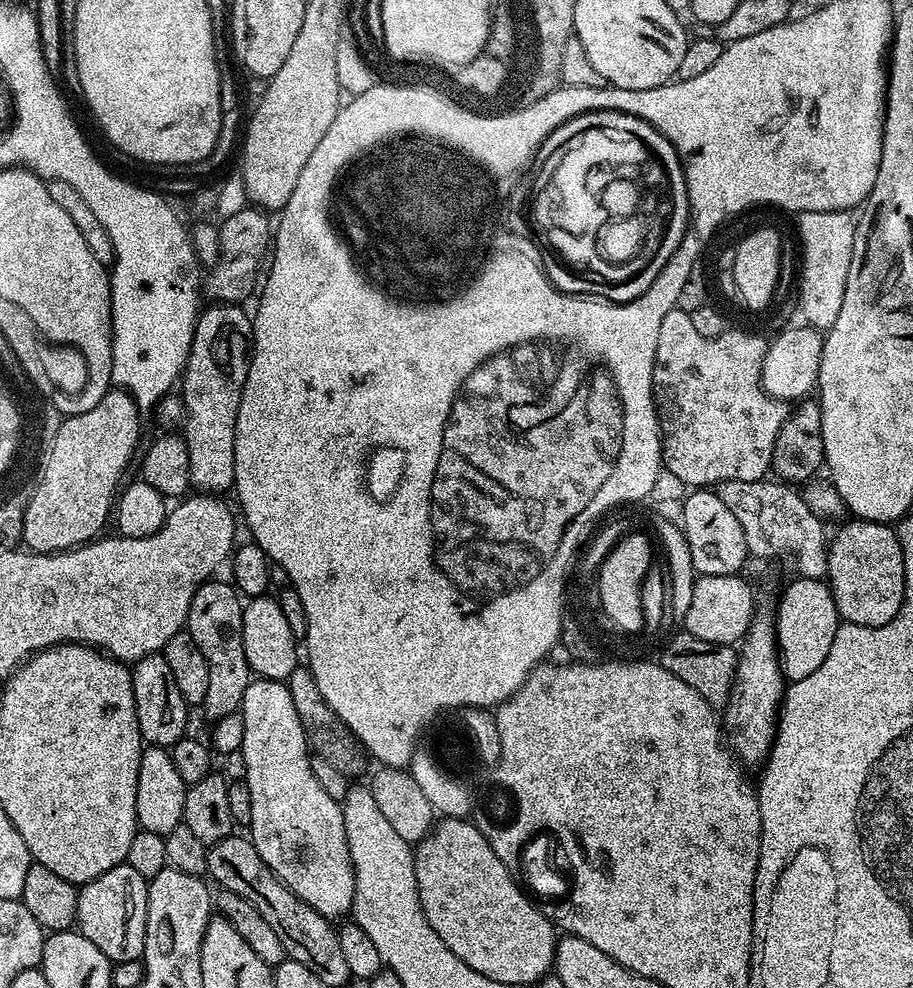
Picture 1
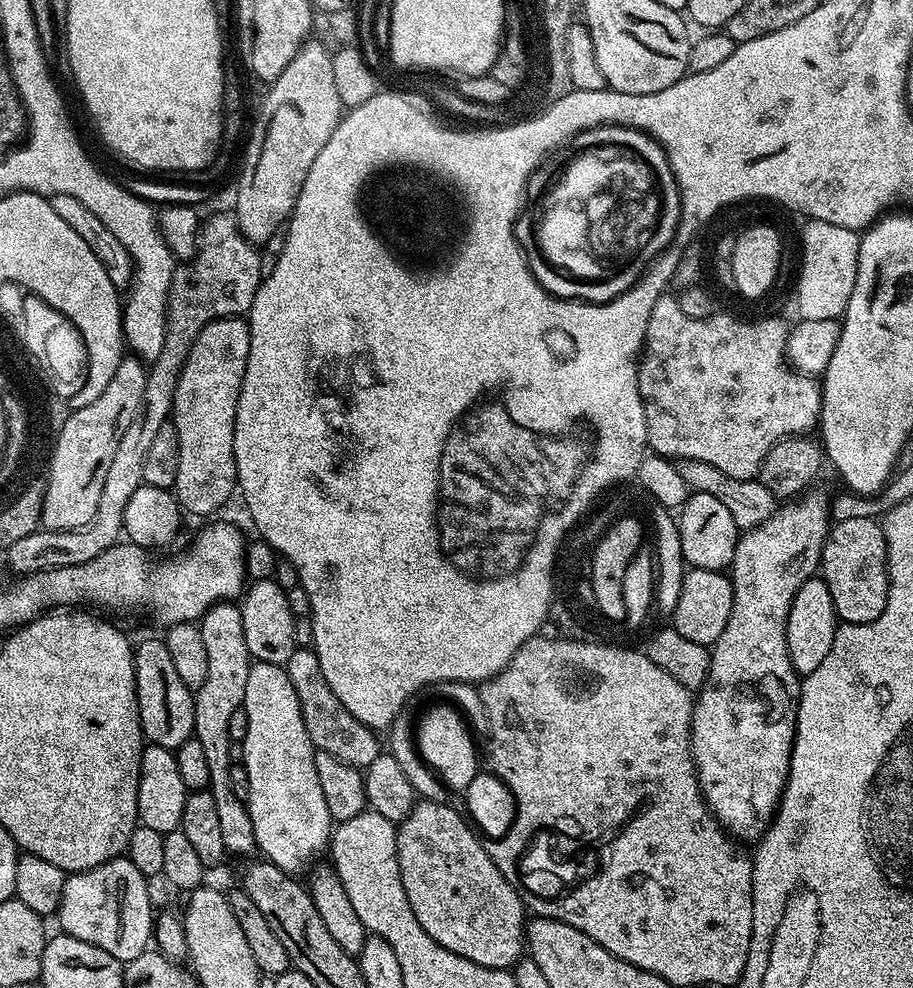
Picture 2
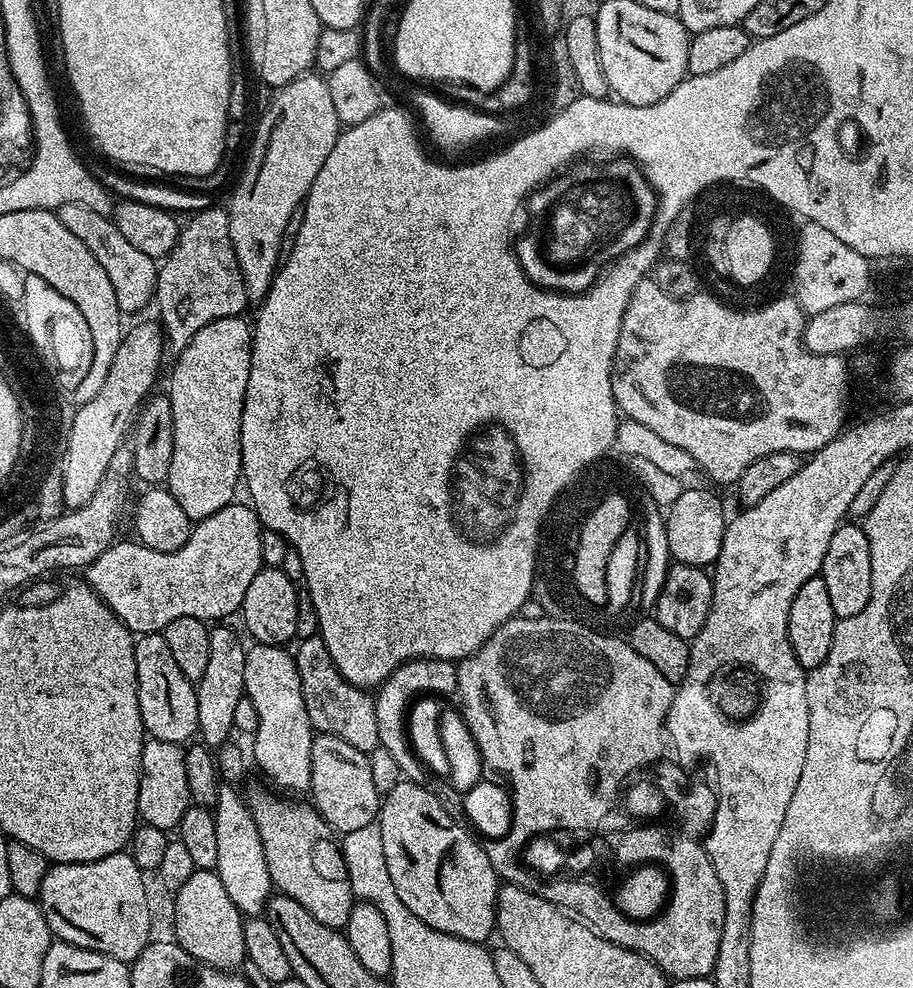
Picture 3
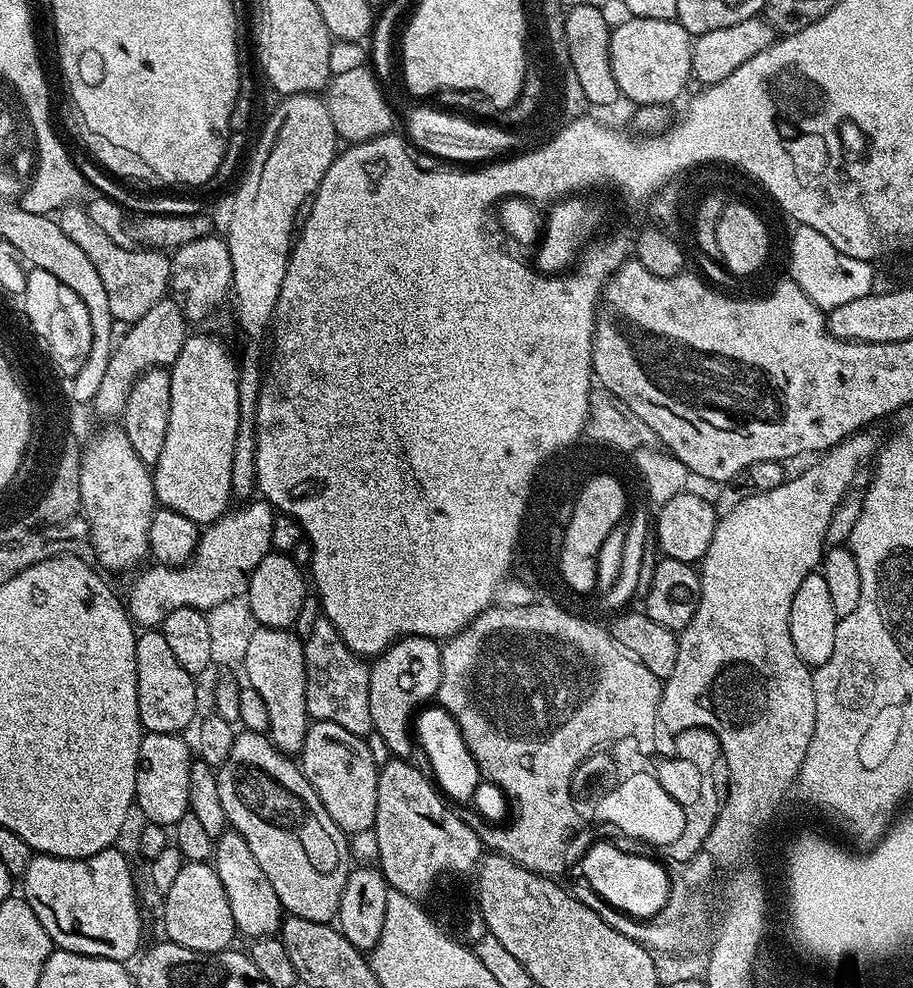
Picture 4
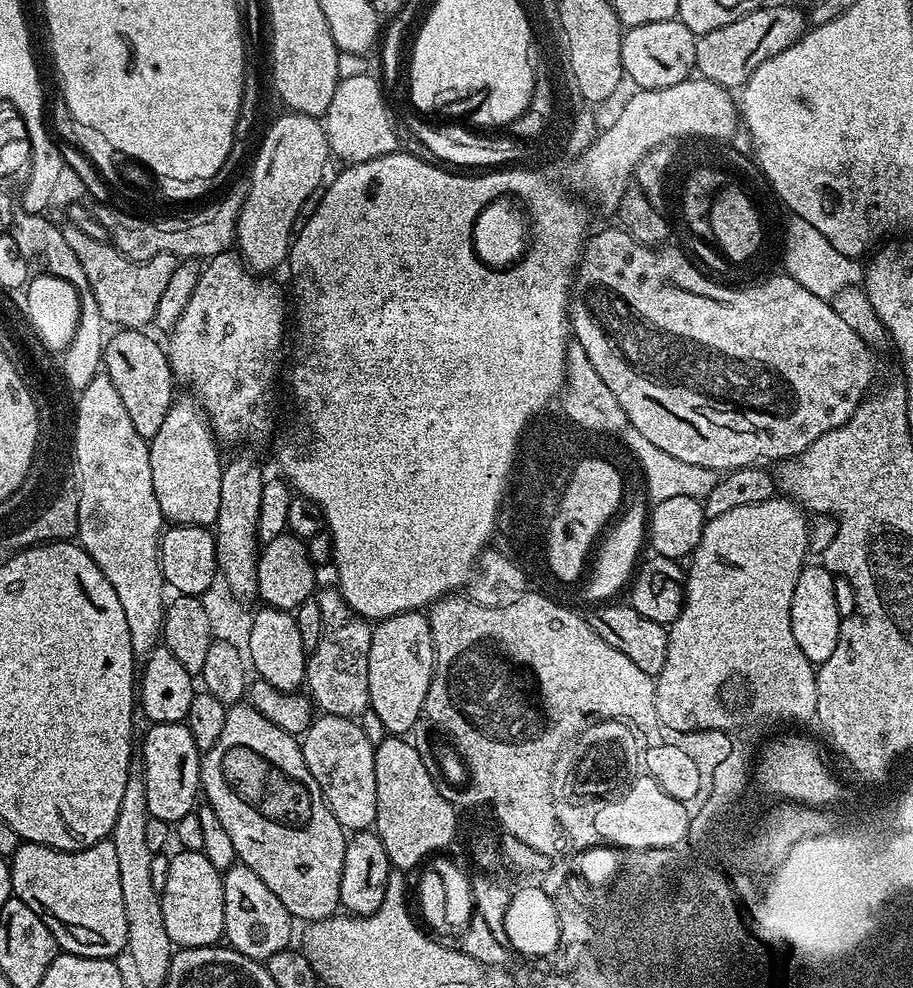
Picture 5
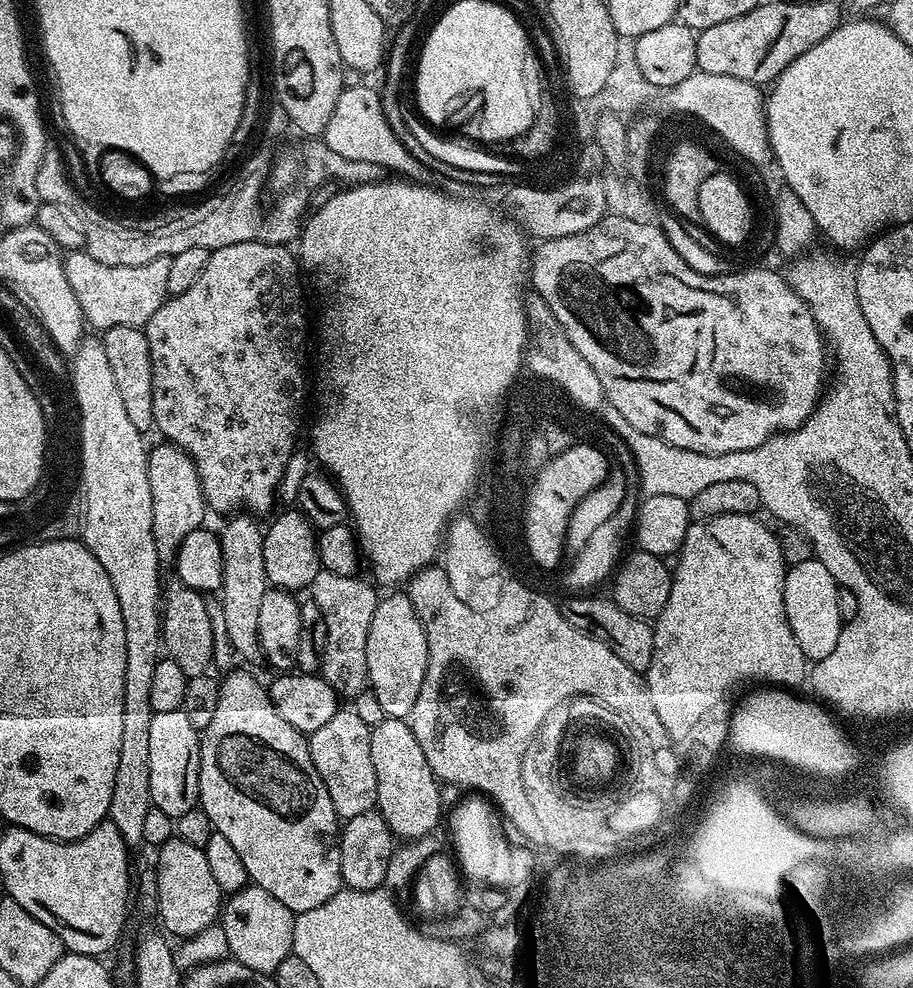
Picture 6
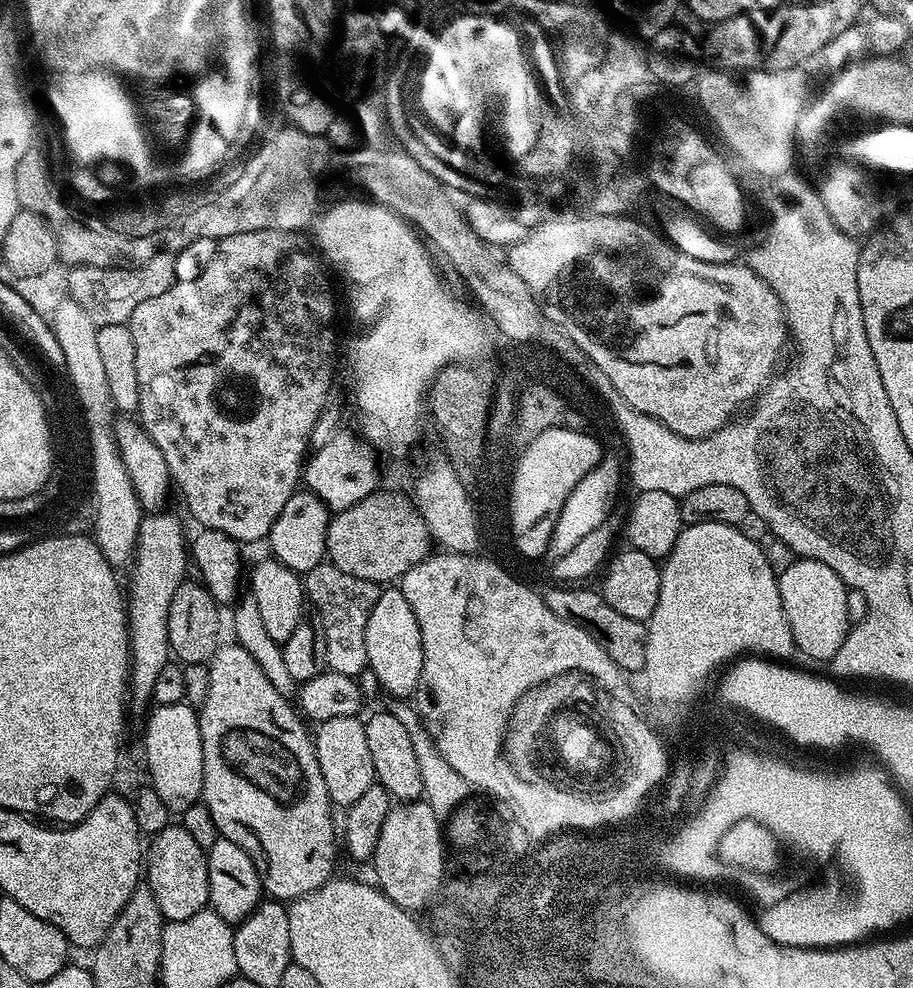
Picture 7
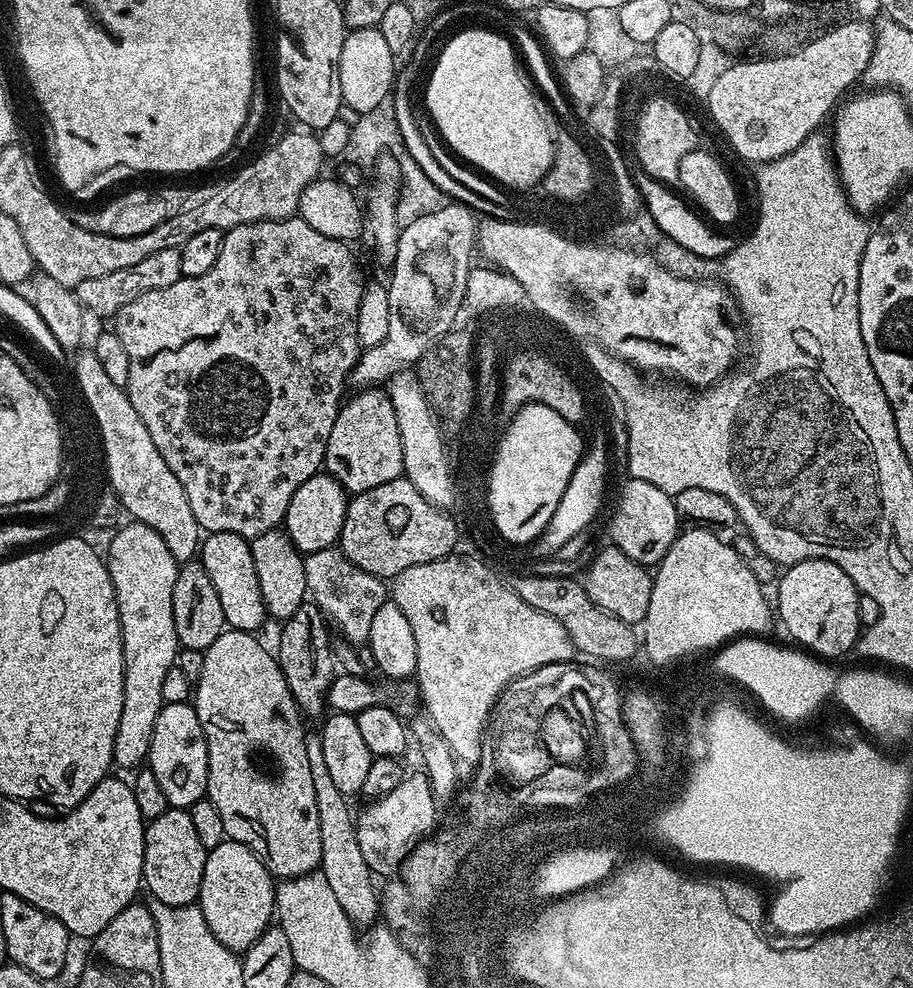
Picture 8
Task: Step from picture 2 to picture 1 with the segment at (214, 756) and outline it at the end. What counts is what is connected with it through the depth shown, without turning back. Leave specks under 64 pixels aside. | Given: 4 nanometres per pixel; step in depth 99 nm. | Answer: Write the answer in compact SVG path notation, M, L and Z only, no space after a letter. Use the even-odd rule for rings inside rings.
M213 578L197 588L186 621L186 631L190 638L194 638L194 642L198 642L198 650L206 654L206 666L210 666L210 682L202 711L212 722L226 718L226 714L240 711L246 686L254 678L254 673L246 662L246 650L242 646L244 604L241 593L227 579L220 579Z

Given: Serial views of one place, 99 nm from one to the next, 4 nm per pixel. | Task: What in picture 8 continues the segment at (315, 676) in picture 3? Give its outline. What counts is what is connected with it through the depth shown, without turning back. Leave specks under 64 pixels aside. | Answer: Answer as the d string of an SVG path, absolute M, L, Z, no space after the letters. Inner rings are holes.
M336 546L307 553L304 569L311 599L333 625L336 623L340 627L340 636L352 646L367 645L370 622L374 622L378 606L386 602L385 581L354 566L354 562L347 560Z

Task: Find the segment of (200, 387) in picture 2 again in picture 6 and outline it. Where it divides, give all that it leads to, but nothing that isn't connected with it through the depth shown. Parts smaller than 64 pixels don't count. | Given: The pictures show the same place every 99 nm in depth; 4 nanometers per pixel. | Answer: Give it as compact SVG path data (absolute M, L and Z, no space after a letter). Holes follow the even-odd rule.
M160 442L148 453L148 477L150 478L150 502L154 510L154 546L158 550L161 565L168 566L175 561L182 546L182 538L190 530L205 523L206 505L198 470L194 462L175 444Z

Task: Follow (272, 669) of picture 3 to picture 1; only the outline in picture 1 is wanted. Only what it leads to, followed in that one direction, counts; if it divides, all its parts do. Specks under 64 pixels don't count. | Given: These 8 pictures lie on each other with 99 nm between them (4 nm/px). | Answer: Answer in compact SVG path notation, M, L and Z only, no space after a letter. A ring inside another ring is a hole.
M253 678L246 686L240 711L244 713L246 722L243 752L252 811L251 842L262 862L266 862L266 866L270 866L277 878L294 890L294 894L298 894L306 906L318 910L318 914L330 921L339 921L351 913L354 902L354 870L350 862L350 846L346 842L344 809L341 801L330 798L330 794L322 790L322 782L314 778L308 739L298 718L298 710L294 710L294 698L290 698L287 683Z

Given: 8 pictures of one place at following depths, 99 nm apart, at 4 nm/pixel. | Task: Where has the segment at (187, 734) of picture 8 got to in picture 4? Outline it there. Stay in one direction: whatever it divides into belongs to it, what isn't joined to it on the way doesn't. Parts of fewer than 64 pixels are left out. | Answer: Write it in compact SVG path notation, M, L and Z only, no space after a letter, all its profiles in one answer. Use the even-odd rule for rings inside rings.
M144 732L140 737L138 770L136 771L136 802L138 812L150 824L171 826L188 811L190 790L190 766L194 759L193 749L184 741L183 735L171 732L158 734Z

